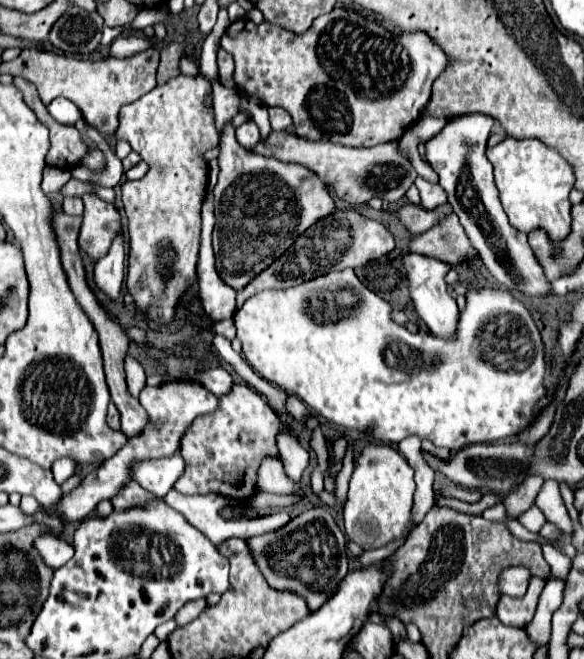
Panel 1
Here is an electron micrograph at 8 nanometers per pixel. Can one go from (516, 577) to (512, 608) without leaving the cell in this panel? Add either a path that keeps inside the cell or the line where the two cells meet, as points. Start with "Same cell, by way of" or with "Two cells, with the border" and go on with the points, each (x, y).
Two cells, with the border (500, 596), (509, 596), (510, 598), (523, 597), (527, 592), (528, 586), (530, 586), (532, 576)

